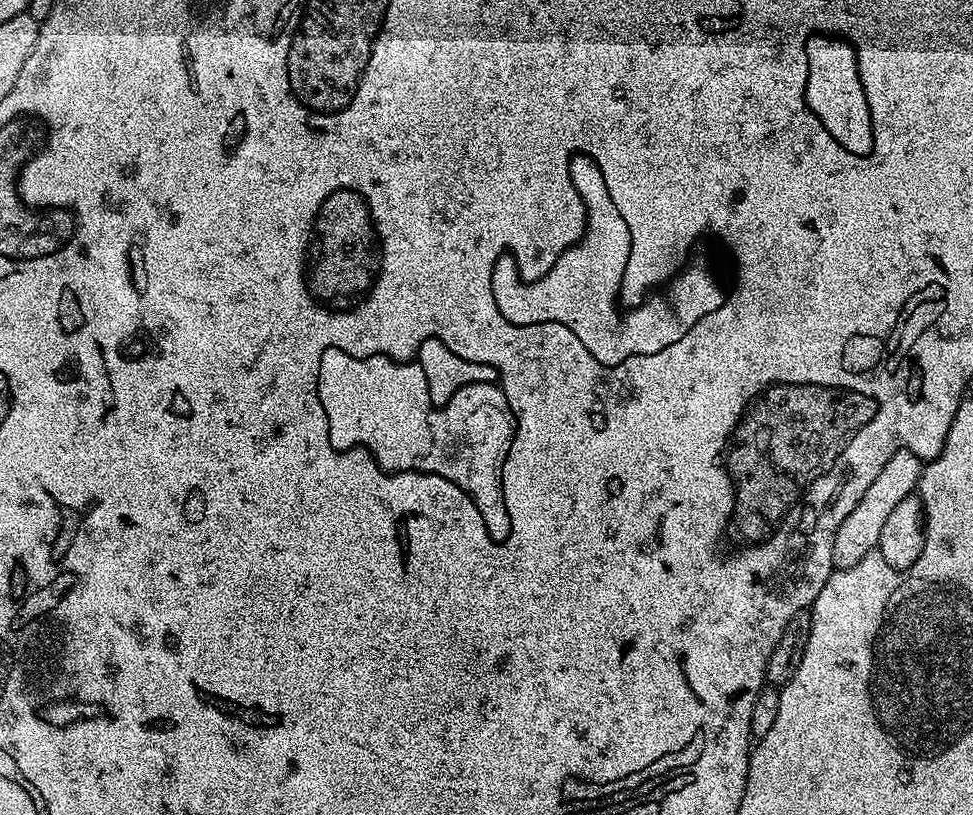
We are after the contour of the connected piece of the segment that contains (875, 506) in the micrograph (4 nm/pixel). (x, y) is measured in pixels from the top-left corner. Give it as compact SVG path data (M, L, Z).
M906 448L898 449L890 458L890 462L886 462L886 466L882 466L882 474L878 474L878 478L874 478L874 482L870 482L870 490L866 490L866 494L862 494L858 506L854 506L854 510L850 510L850 514L846 514L842 526L838 526L838 530L834 534L832 562L836 568L858 566L858 562L862 562L862 558L866 558L866 554L877 551L879 535L886 518L893 513L898 502L917 491L921 471L922 461Z

